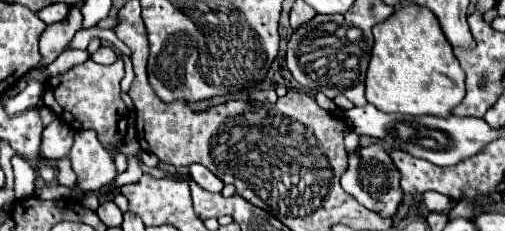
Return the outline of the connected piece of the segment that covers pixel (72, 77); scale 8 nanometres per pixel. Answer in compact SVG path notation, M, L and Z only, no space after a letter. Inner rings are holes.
M89 58L87 62L75 66L73 70L67 70L65 74L57 76L57 86L55 86L55 76L49 78L47 90L43 94L43 104L49 110L53 110L55 116L73 130L85 130L85 128L97 130L103 146L111 154L117 154L113 146L123 142L127 130L127 118L125 118L127 108L119 96L119 82L123 80L123 76L125 70L121 58L117 58L117 62L109 66L101 66Z

